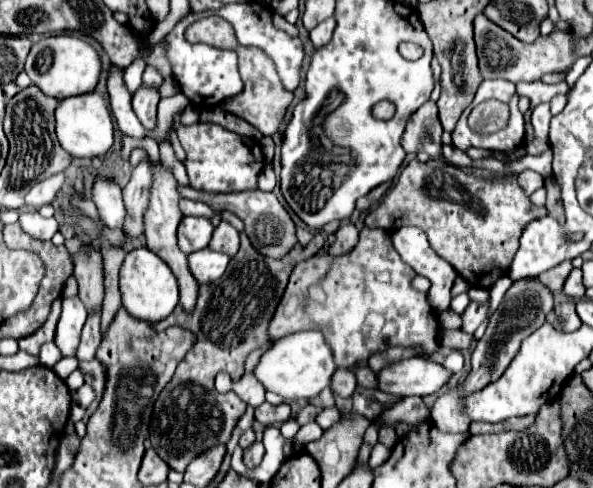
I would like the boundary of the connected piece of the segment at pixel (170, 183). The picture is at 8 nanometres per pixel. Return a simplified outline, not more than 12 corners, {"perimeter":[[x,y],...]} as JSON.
{"perimeter":[[154,168],[146,242],[174,272],[190,314],[198,282],[178,248],[178,182]]}

